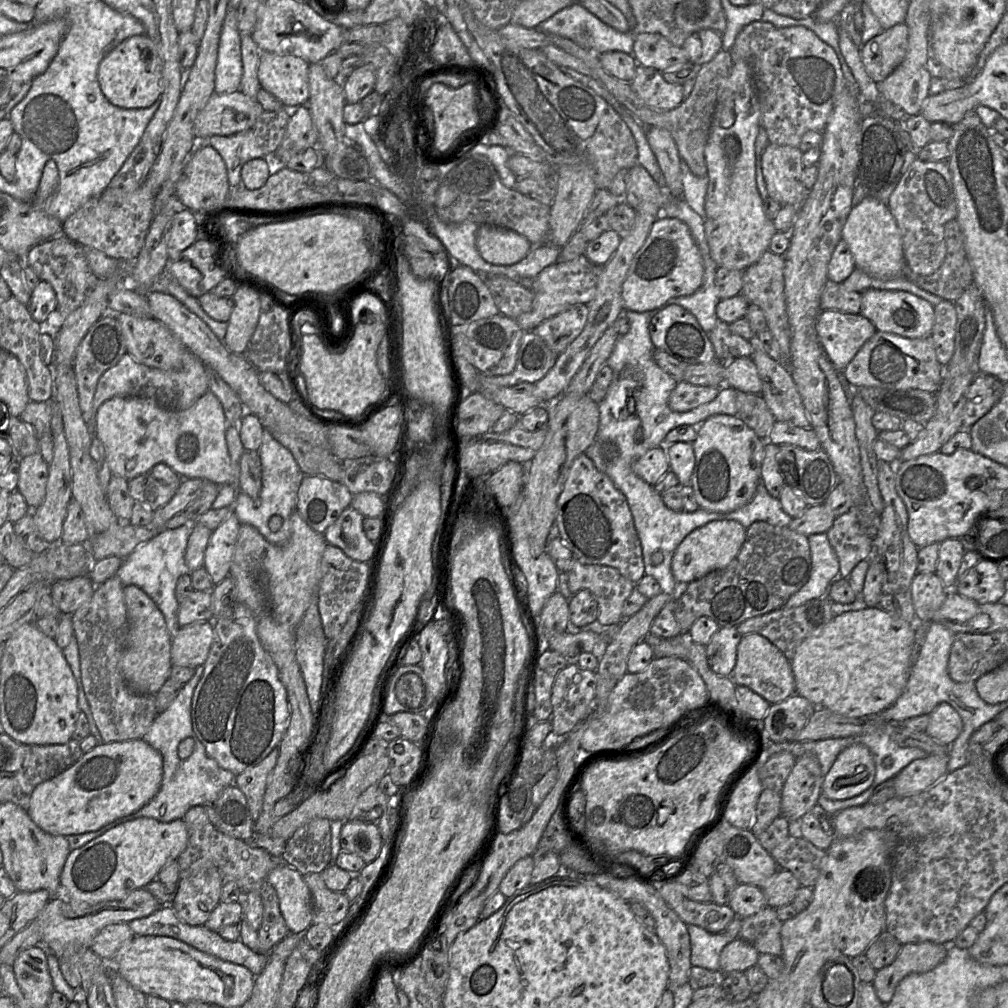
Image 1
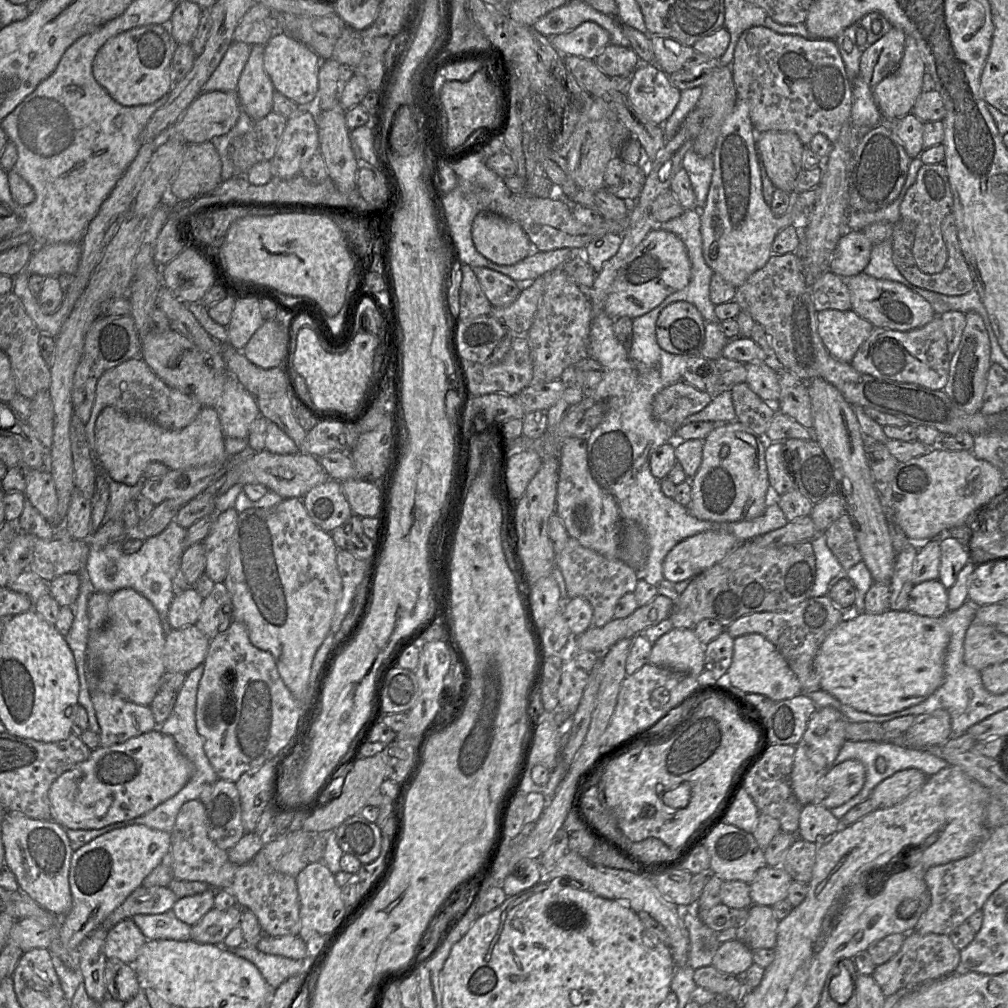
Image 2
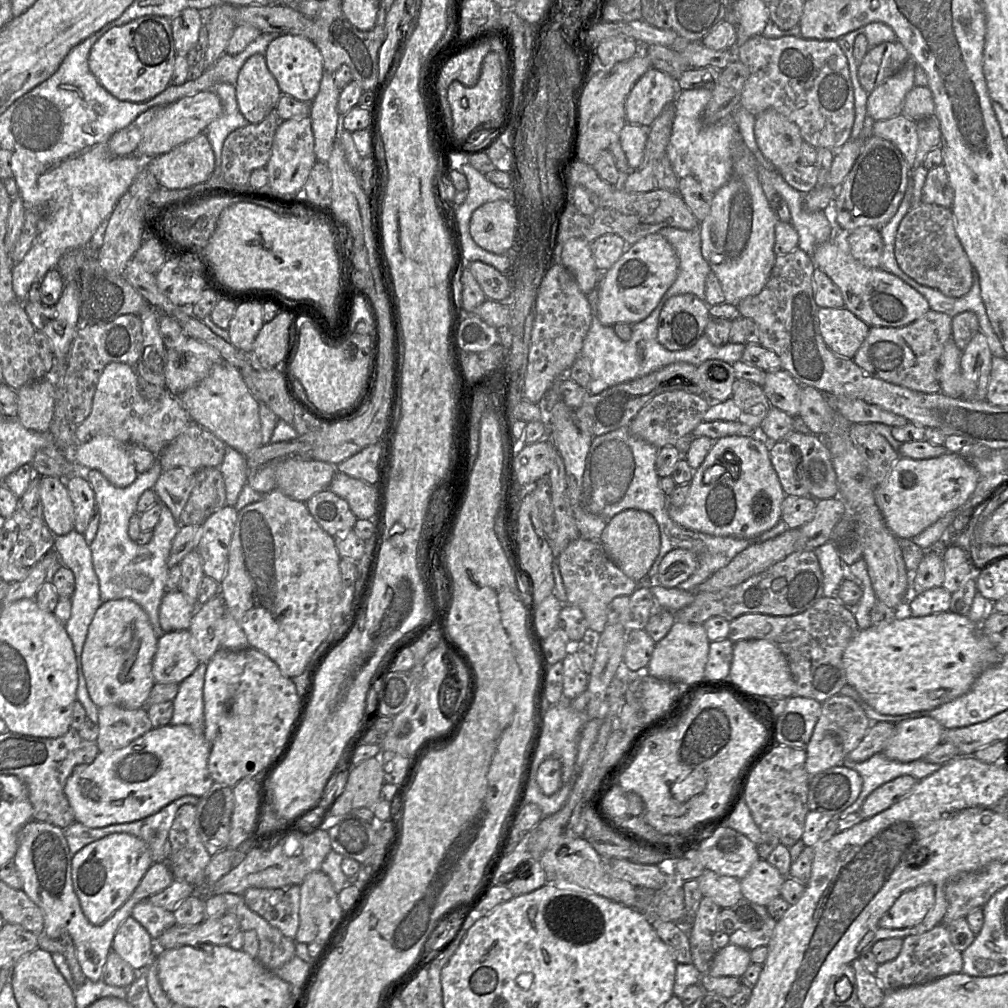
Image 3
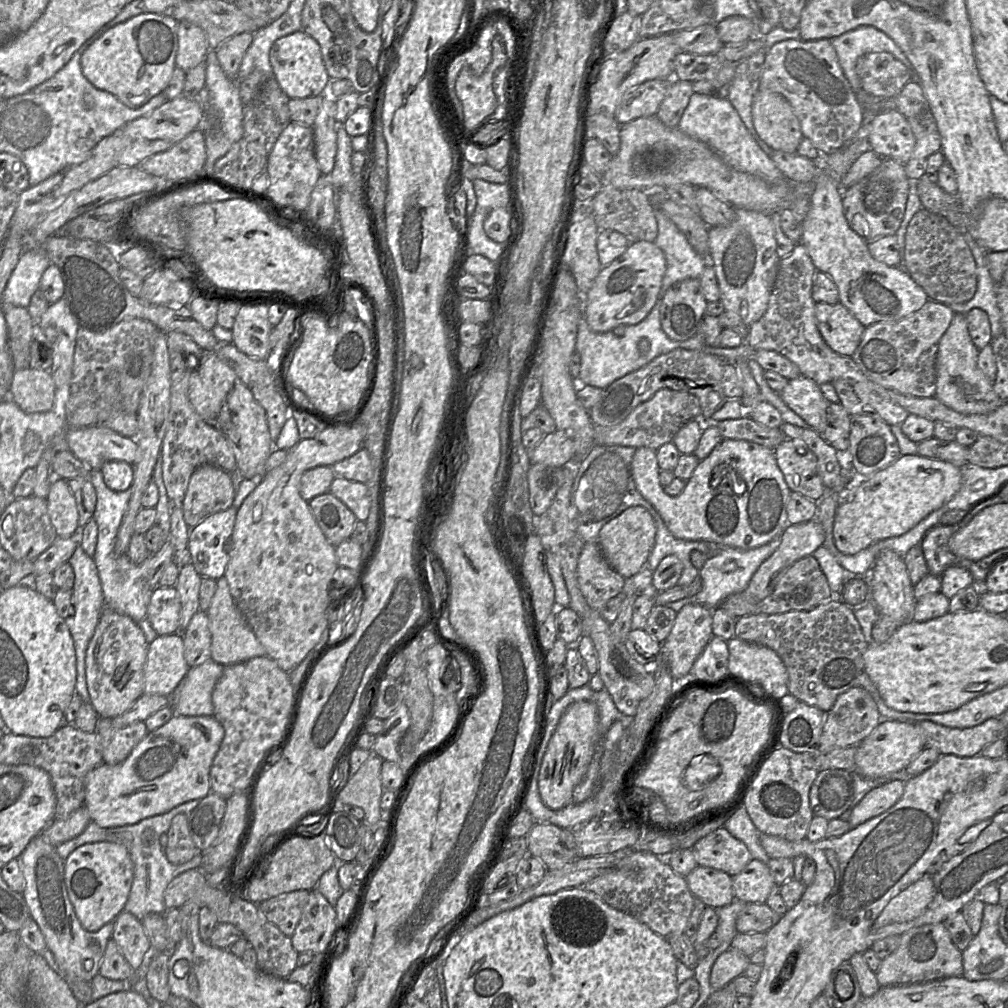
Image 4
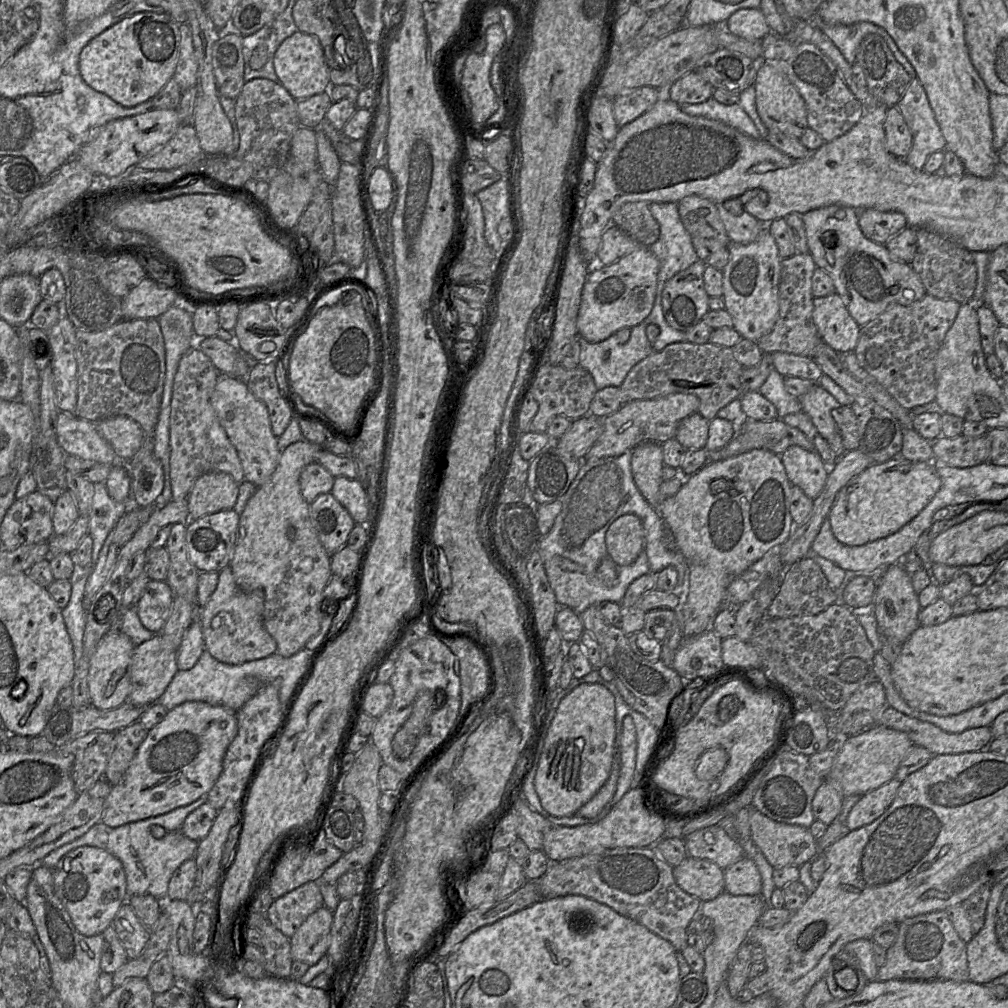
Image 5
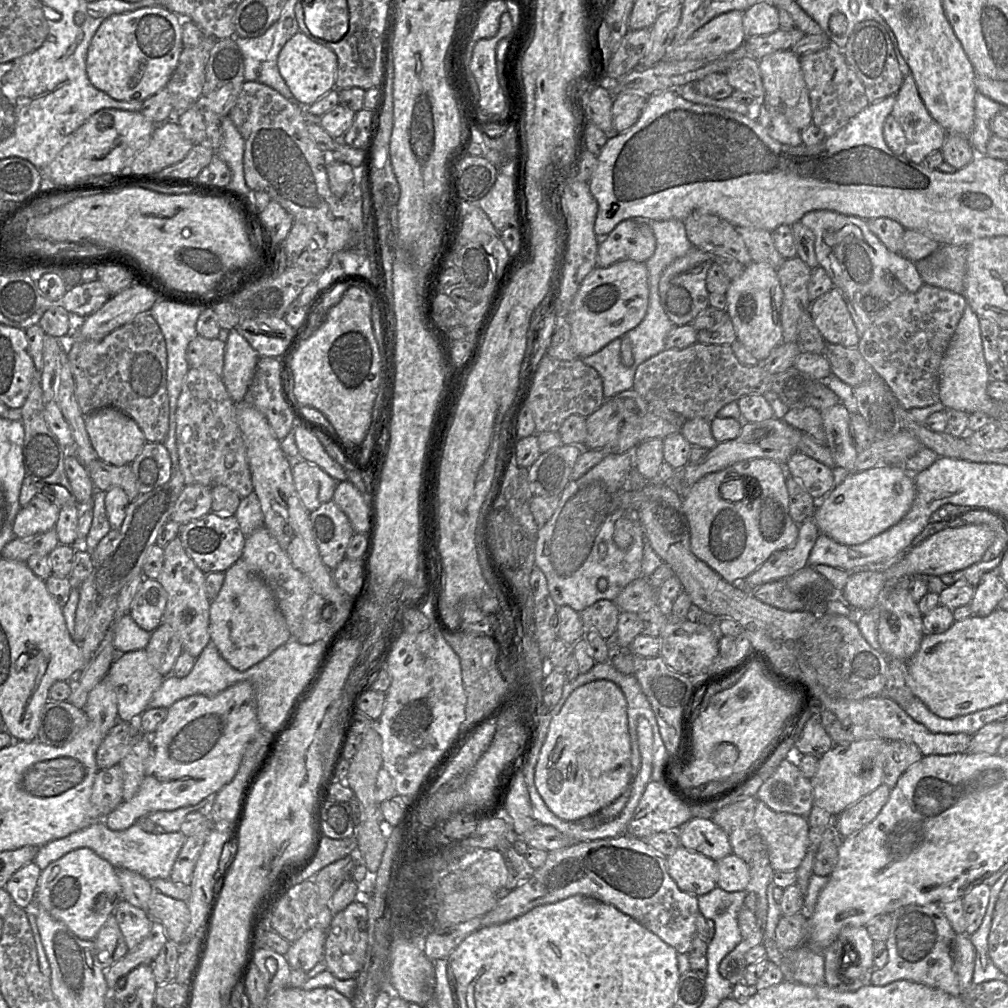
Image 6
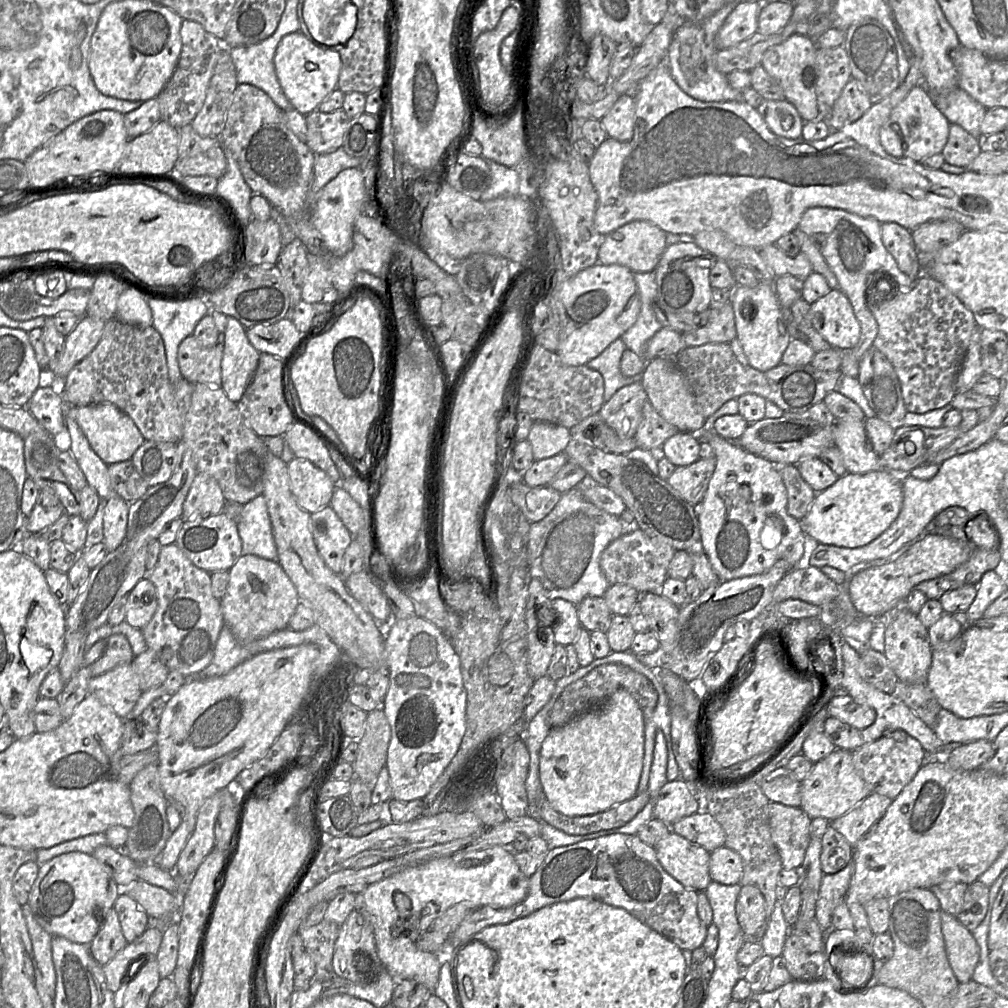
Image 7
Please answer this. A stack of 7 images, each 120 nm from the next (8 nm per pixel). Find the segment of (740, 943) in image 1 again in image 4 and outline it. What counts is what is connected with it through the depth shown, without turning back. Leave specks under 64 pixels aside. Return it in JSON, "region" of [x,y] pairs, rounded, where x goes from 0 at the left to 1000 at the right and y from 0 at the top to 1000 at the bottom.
{"region":[[[726,941],[717,944],[708,954],[704,965],[706,983],[715,982],[734,967],[738,967],[743,949]]]}

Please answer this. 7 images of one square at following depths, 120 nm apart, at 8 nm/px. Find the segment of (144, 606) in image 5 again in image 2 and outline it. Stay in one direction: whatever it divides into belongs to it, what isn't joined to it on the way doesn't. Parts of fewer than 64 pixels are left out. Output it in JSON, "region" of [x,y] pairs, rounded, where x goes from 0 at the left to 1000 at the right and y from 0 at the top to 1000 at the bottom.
{"region":[[[191,582],[170,597],[167,616],[171,624],[193,620],[197,614],[202,593]]]}

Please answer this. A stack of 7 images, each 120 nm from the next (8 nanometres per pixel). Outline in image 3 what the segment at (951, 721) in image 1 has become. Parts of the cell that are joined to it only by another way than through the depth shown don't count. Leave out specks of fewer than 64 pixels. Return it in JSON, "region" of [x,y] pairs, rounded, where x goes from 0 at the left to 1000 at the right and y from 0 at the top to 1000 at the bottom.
{"region":[[[924,711],[891,716],[875,747],[883,754],[895,757],[916,753],[935,736],[937,724]]]}

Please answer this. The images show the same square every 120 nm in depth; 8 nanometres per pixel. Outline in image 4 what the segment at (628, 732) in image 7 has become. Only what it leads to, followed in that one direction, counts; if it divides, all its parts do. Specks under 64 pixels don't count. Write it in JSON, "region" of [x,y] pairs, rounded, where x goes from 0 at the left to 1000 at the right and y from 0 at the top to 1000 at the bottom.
{"region":[[[588,696],[565,698],[557,710],[540,748],[534,768],[534,784],[539,797],[554,804],[567,796],[569,782],[577,775],[593,739],[594,708]]]}

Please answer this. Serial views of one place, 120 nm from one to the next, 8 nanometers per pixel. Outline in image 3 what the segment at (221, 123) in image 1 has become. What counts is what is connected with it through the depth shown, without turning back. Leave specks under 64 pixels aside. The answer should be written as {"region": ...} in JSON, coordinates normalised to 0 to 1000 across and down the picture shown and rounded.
{"region":[[[200,90],[192,95],[159,105],[151,118],[144,124],[142,136],[136,146],[135,154],[145,159],[169,151],[181,142],[203,131],[206,124],[220,112],[220,104],[212,90]]]}

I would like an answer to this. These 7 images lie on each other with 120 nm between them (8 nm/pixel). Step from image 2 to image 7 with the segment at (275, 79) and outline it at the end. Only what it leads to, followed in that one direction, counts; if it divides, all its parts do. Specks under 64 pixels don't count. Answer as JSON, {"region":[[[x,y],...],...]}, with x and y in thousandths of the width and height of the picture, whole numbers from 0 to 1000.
{"region":[[[297,31],[279,39],[272,55],[272,66],[285,98],[296,111],[306,114],[334,87],[338,57],[334,51],[315,47]]]}

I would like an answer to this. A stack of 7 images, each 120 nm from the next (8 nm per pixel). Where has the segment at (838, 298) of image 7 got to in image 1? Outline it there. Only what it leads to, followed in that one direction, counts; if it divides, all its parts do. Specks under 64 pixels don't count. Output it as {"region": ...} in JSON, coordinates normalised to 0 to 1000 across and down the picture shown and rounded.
{"region":[[[817,308],[812,313],[810,328],[822,357],[831,368],[836,368],[870,326],[854,312]]]}

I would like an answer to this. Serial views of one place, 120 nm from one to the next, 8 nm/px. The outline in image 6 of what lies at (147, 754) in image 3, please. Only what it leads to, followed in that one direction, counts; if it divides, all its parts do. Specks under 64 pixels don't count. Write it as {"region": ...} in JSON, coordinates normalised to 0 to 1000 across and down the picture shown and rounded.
{"region":[[[245,676],[236,677],[212,690],[190,689],[174,696],[166,703],[164,714],[157,719],[154,726],[150,729],[149,748],[138,786],[128,795],[121,796],[113,805],[104,811],[102,813],[103,816],[111,824],[122,824],[129,821],[138,813],[145,811],[150,807],[157,805],[173,805],[186,800],[193,800],[203,792],[210,792],[223,779],[231,774],[237,764],[238,757],[246,738],[252,733],[258,722],[254,708],[253,686],[251,681]]]}

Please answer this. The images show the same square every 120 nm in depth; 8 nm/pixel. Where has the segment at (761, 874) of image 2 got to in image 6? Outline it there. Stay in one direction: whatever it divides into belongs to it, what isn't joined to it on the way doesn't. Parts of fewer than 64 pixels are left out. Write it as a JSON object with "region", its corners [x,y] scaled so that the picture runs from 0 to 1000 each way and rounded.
{"region":[[[725,846],[711,854],[712,880],[721,885],[738,884],[744,874],[741,856],[733,849]]]}

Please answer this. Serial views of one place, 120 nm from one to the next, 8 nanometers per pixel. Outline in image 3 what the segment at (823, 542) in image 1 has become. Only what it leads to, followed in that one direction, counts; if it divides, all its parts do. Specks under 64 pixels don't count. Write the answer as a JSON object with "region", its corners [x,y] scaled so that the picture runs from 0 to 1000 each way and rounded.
{"region":[[[821,537],[807,547],[811,552],[816,570],[816,590],[830,594],[830,584],[837,574],[831,545]]]}

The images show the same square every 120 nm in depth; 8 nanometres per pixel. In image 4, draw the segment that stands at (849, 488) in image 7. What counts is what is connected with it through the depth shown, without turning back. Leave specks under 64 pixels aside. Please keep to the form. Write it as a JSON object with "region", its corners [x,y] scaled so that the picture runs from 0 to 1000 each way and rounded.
{"region":[[[911,450],[894,451],[880,464],[862,474],[852,474],[841,487],[841,492],[830,503],[826,534],[829,544],[838,551],[848,551],[861,542],[880,534],[894,532],[907,524],[926,507],[941,498],[954,481],[953,463]]]}

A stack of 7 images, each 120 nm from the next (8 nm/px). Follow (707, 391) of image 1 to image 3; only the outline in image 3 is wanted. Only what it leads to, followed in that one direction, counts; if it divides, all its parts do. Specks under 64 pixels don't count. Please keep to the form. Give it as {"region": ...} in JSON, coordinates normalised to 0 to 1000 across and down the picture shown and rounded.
{"region":[[[676,387],[660,388],[649,393],[626,417],[623,427],[626,432],[652,444],[670,442],[679,433],[686,432],[697,418],[704,398],[697,392],[687,391]]]}

